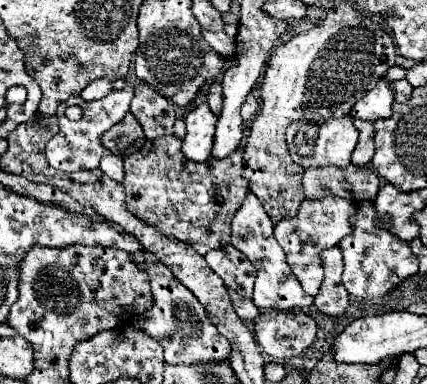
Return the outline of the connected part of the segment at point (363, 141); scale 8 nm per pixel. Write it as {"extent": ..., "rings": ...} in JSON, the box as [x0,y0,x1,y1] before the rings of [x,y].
{"extent":[352,120,374,166],"rings":[[[354,120],[354,126],[360,130],[358,144],[352,154],[352,164],[364,166],[374,156],[374,122],[372,120]]]}

